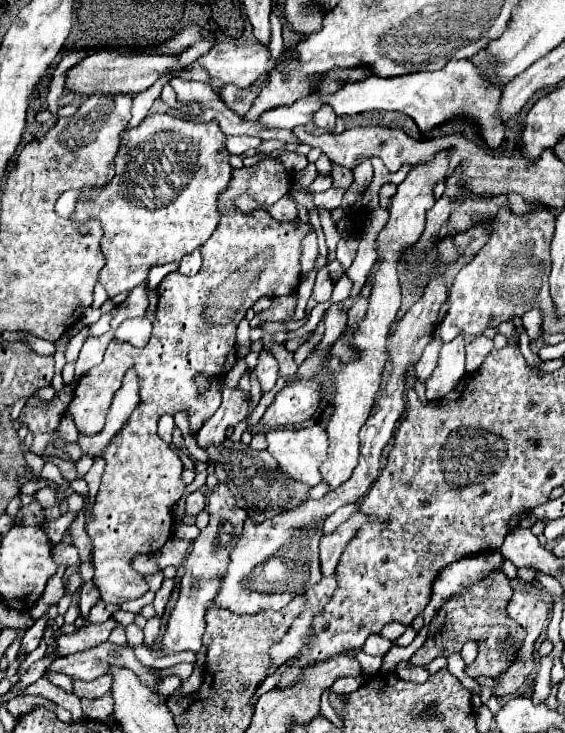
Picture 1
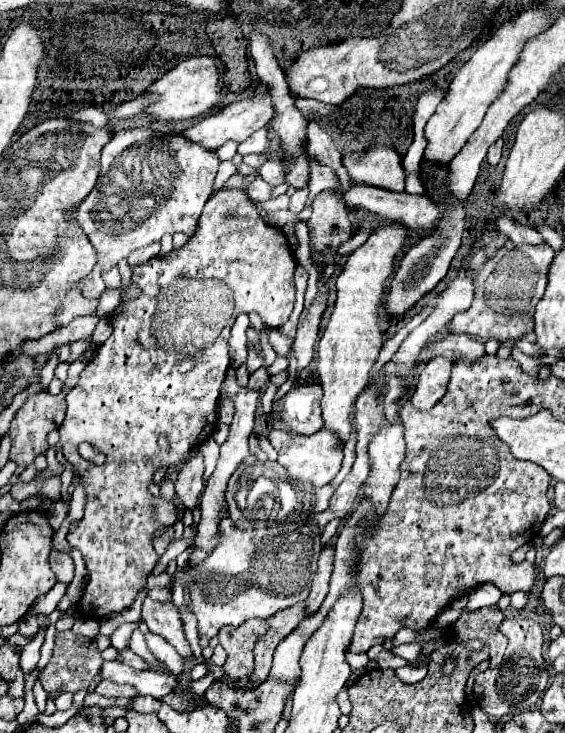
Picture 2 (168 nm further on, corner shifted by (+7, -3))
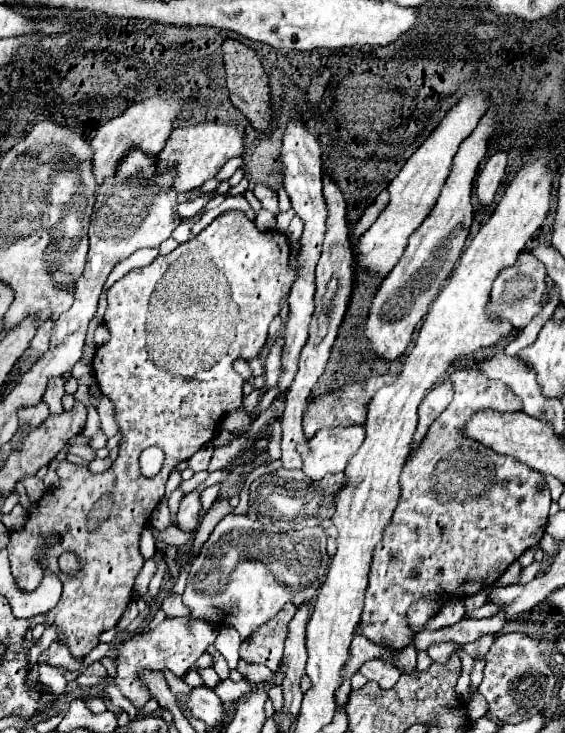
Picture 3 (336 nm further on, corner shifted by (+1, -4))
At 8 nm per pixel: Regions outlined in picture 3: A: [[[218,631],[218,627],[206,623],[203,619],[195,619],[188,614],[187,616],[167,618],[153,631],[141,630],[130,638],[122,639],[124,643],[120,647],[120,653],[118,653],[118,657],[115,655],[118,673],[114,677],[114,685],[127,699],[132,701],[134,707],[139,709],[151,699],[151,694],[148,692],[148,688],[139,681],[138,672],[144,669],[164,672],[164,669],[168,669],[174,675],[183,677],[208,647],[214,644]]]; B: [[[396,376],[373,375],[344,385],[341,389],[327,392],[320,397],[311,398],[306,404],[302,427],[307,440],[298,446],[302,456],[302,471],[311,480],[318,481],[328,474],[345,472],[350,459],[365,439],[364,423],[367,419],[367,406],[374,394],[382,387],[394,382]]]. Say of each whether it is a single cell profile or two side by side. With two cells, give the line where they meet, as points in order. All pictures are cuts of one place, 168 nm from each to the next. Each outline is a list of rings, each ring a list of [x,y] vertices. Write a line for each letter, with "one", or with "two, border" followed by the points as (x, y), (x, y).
A: one
B: two, border (363, 426), (361, 424), (354, 424), (350, 426), (323, 427), (307, 438)

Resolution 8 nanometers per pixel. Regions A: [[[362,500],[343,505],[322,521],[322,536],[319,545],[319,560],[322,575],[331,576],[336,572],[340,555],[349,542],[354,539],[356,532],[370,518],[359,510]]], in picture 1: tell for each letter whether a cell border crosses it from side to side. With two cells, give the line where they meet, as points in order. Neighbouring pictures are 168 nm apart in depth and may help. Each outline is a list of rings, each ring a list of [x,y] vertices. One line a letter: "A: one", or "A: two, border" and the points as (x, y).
A: two, border (358, 510), (355, 510), (329, 533), (322, 534)

